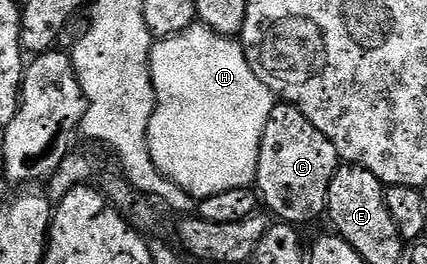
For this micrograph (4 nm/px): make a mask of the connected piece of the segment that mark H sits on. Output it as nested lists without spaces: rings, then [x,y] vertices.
[[[202,24],[189,26],[152,45],[151,79],[155,89],[155,111],[149,120],[147,143],[151,158],[162,174],[192,196],[250,187],[257,176],[259,145],[269,120],[273,95],[268,86],[257,80],[253,68],[249,68],[242,45],[235,38],[226,38]]]

